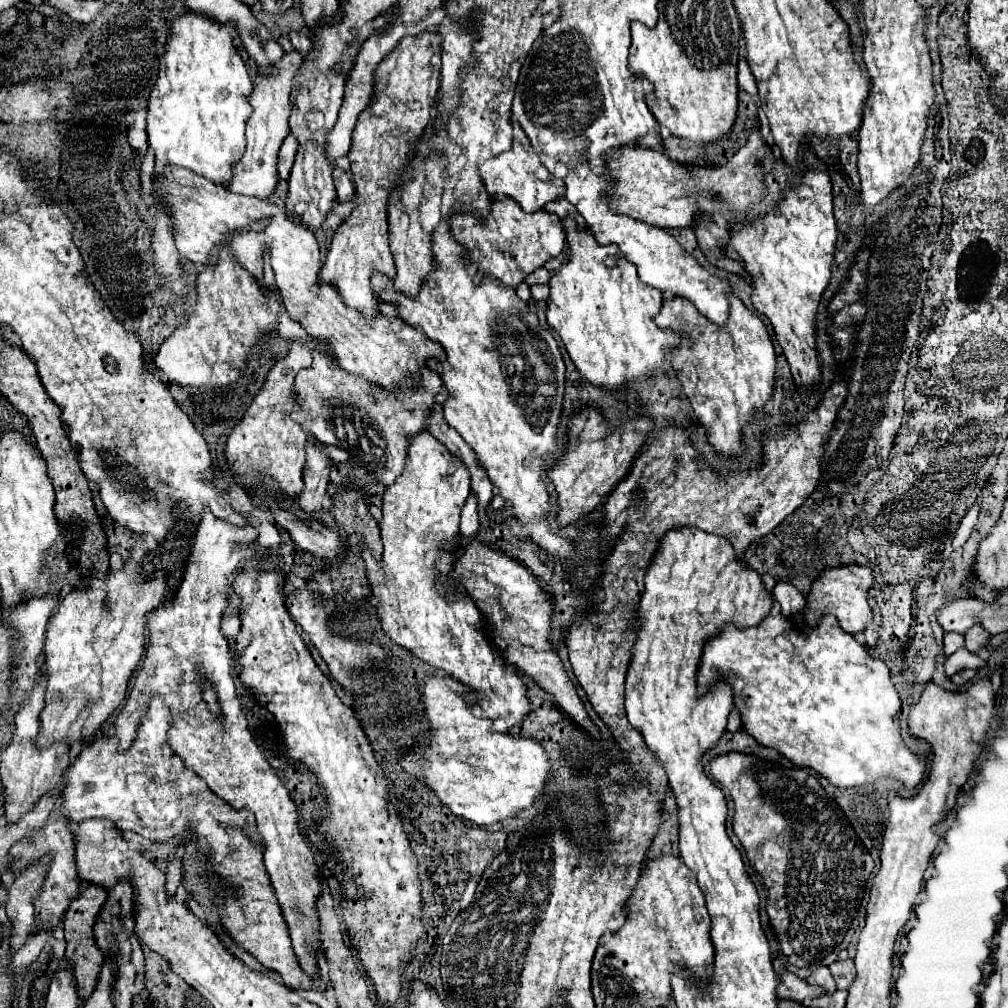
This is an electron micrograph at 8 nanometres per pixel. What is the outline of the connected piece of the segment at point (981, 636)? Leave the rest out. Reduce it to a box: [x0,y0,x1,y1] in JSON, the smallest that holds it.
[965,625,989,653]

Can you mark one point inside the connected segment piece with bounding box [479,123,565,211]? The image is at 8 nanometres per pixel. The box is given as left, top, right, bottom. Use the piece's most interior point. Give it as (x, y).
(518, 174)

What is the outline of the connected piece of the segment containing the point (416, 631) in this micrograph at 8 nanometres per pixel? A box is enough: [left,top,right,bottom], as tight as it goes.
[362,431,531,731]

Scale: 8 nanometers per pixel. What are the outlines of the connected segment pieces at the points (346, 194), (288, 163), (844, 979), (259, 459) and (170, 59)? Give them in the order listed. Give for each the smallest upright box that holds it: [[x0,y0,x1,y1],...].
[[333,167,355,201],[279,133,299,180],[829,959,855,989],[225,337,335,497],[147,13,253,187]]

